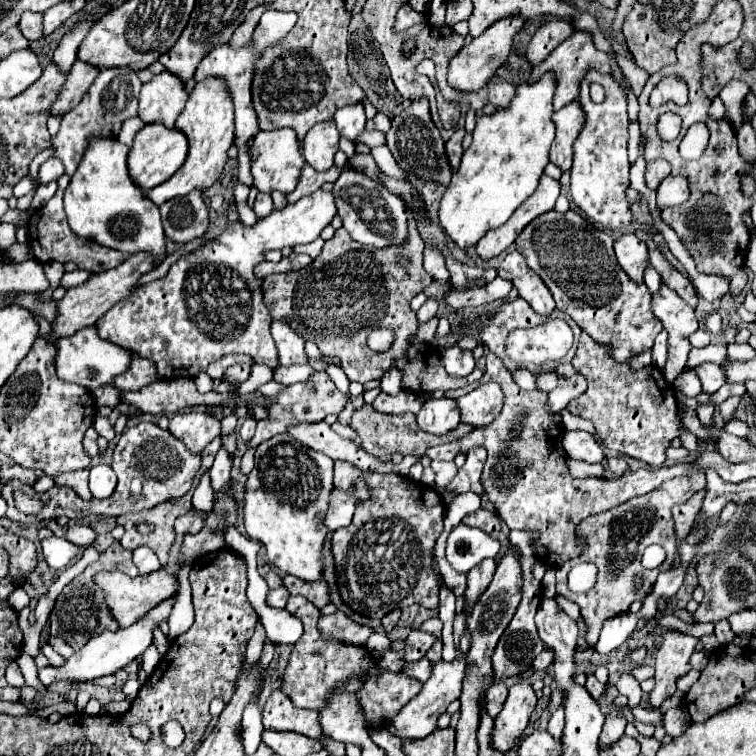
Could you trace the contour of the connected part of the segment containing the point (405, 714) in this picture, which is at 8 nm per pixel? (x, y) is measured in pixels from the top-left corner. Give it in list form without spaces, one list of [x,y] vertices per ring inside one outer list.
[[[460,654],[458,658],[454,658],[452,662],[444,662],[440,660],[438,664],[434,664],[434,670],[432,670],[432,676],[424,682],[420,694],[416,698],[412,698],[402,710],[400,714],[392,720],[392,724],[388,726],[388,730],[392,734],[396,734],[398,738],[406,738],[406,740],[416,740],[416,738],[424,738],[428,736],[434,728],[436,728],[436,722],[438,722],[438,716],[446,712],[448,704],[456,698],[460,698],[460,692],[462,692],[462,678],[466,676],[466,670],[468,670],[468,662],[466,662],[466,654]]]

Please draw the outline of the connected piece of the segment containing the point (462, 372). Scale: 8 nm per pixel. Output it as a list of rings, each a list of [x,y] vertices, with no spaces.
[[[458,345],[445,349],[441,353],[441,359],[446,371],[454,376],[465,377],[476,366],[472,351],[462,350]]]

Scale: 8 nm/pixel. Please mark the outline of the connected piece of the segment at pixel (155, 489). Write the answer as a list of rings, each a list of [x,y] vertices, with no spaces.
[[[140,422],[132,428],[128,428],[116,444],[112,468],[118,476],[118,486],[110,498],[104,498],[104,500],[94,498],[92,502],[86,502],[72,488],[54,484],[48,492],[38,494],[38,500],[44,506],[36,516],[20,514],[14,500],[8,502],[6,516],[10,520],[28,524],[28,522],[42,522],[42,520],[54,518],[58,506],[70,506],[70,508],[76,506],[76,510],[92,512],[92,514],[106,514],[106,516],[120,516],[120,514],[128,514],[128,512],[150,510],[160,502],[184,496],[190,490],[192,478],[200,470],[200,464],[202,464],[202,454],[194,454],[194,452],[186,450],[186,446],[182,446],[182,442],[178,442],[178,438],[174,438],[174,434],[170,434],[170,430],[164,430],[154,422]]]

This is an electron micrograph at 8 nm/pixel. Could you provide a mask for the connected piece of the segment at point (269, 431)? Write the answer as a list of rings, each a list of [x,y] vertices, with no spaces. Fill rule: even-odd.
[[[316,372],[312,376],[312,386],[314,388],[300,388],[300,386],[290,386],[286,392],[282,392],[280,396],[274,396],[274,404],[272,406],[266,406],[270,416],[268,420],[264,422],[258,422],[256,426],[256,434],[254,438],[248,442],[248,446],[258,446],[262,444],[264,440],[272,438],[274,434],[280,434],[280,432],[286,432],[286,428],[290,424],[296,424],[296,422],[304,422],[304,420],[322,420],[326,418],[328,414],[340,414],[344,410],[344,406],[348,404],[350,400],[350,394],[342,394],[334,382],[330,380],[330,376],[326,372]]]

